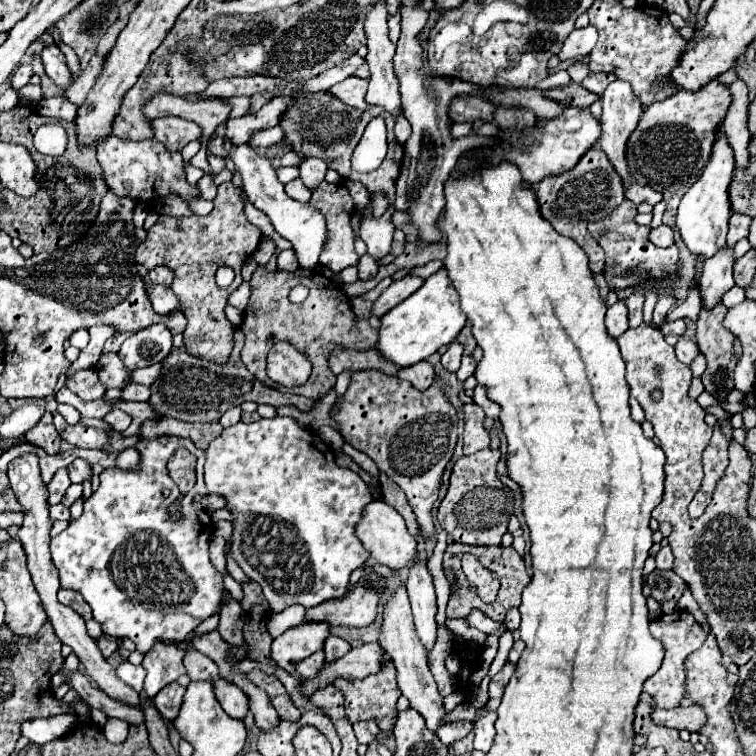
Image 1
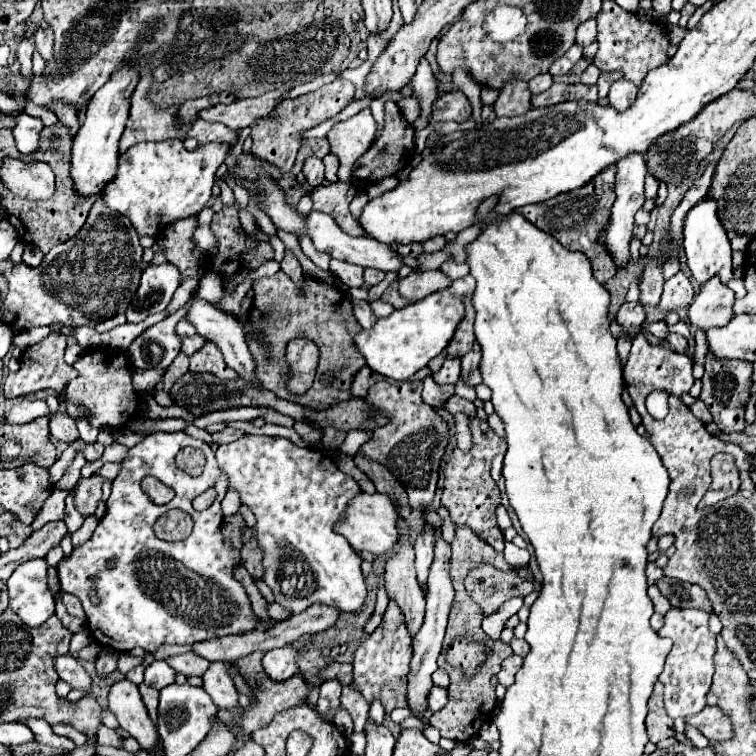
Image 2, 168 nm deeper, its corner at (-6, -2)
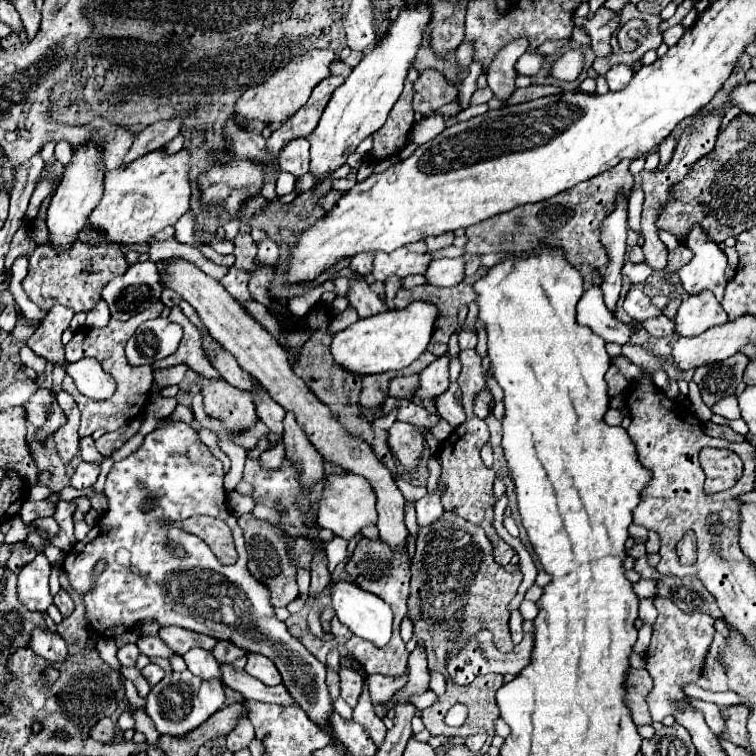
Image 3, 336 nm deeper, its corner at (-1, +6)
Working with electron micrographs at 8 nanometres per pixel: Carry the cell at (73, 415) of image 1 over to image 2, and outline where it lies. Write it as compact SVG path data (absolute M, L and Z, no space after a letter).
M78 418L78 420L76 420L76 426L78 426L78 430L80 430L80 438L82 438L84 442L96 442L98 430L96 430L88 420Z

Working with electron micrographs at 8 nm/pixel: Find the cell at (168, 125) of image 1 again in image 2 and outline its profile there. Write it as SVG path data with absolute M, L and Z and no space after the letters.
M196 120L190 124L190 130L186 134L186 138L196 138L198 144L208 144L208 142L236 142L236 134L234 130L226 128L224 124L212 124L212 122L204 122L204 120Z

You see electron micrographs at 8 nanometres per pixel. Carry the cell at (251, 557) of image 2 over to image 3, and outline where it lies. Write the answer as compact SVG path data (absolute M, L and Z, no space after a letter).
M243 514L239 518L239 526L245 530L245 542L247 542L247 552L249 552L249 562L247 562L249 572L259 582L269 586L273 606L285 608L289 602L293 602L299 596L299 588L297 588L297 582L295 582L295 564L291 560L289 538L283 536L279 528L267 524L265 520L255 518L253 514Z

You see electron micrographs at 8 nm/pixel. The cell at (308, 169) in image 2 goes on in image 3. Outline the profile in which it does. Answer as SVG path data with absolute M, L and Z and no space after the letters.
M305 138L287 142L279 152L279 168L297 178L309 172L309 142Z

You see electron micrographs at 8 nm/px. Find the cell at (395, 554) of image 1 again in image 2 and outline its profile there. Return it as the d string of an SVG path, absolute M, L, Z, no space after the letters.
M358 494L350 506L348 506L348 514L346 514L346 520L342 524L336 524L336 532L342 534L350 546L358 552L366 550L366 552L372 552L374 556L382 556L382 554L388 554L392 552L392 546L398 544L398 514L396 514L396 506L392 504L392 500L386 496L386 494Z

